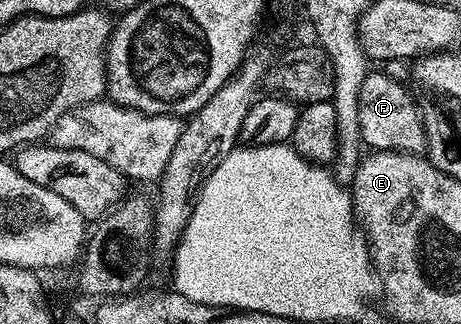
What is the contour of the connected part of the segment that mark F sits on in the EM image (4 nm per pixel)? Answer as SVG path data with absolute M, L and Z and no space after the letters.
M373 70L368 73L359 90L358 104L362 138L370 149L378 152L414 154L426 151L425 127L421 121L421 109L414 93L408 87L406 88L395 77L388 76L385 72Z

